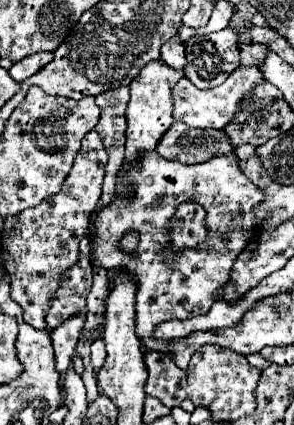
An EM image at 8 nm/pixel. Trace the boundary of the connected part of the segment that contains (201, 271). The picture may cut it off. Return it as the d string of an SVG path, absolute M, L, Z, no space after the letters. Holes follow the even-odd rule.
M143 151L127 171L121 169L117 173L115 189L117 191L111 203L95 213L95 221L91 221L93 259L99 267L107 270L127 267L135 273L139 283L135 327L141 337L141 347L143 351L155 349L167 353L167 341L153 339L155 325L167 319L189 319L211 309L217 301L213 295L215 289L229 283L235 257L245 249L255 233L255 219L251 211L259 201L263 201L263 191L243 175L235 153L219 155L199 165L183 165L159 157L155 151ZM183 201L199 201L203 205L207 211L209 235L203 245L187 249L179 255L169 249L167 233L169 219ZM131 231L139 235L139 245L135 251L125 253L119 249L119 241Z

